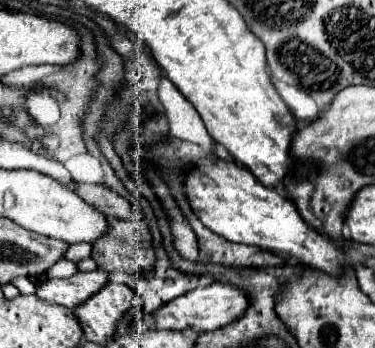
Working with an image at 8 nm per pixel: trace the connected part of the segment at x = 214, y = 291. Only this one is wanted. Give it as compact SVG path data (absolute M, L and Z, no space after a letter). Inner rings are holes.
M215 282L205 288L195 288L187 292L185 296L179 296L171 302L167 302L163 308L155 312L157 316L157 328L165 330L197 330L197 332L209 332L217 330L225 324L231 324L233 320L239 320L239 316L249 308L249 296L241 292L241 288L233 284L221 284Z

